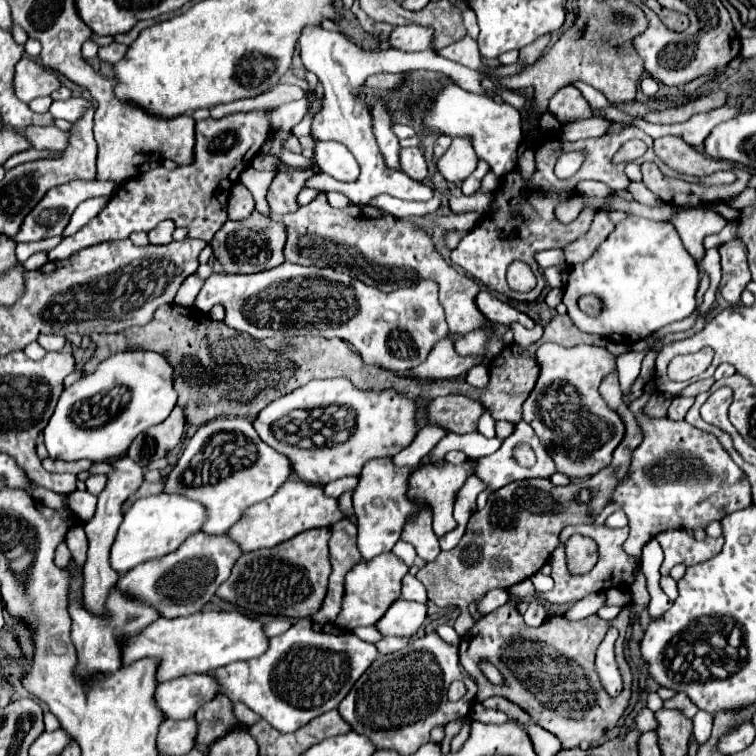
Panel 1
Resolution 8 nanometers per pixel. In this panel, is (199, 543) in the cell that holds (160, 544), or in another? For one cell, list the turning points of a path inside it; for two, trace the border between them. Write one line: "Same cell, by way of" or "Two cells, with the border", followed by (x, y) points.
Two cells, with the border (148, 560), (154, 560), (154, 558), (161, 558), (166, 556), (166, 554), (171, 554), (174, 550), (181, 547), (190, 536), (201, 531)

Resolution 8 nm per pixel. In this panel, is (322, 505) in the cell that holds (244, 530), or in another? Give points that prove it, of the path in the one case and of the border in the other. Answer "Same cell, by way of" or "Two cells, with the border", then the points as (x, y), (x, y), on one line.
Same cell, by way of (318, 494)

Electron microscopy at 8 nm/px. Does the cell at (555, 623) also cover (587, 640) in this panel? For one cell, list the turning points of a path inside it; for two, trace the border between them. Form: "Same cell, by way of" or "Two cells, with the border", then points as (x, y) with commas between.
Same cell, by way of (571, 632)

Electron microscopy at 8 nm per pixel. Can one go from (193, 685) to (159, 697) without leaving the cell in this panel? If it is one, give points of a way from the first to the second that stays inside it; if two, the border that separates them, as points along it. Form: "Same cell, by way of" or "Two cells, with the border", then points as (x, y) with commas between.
Same cell, by way of (176, 693)

